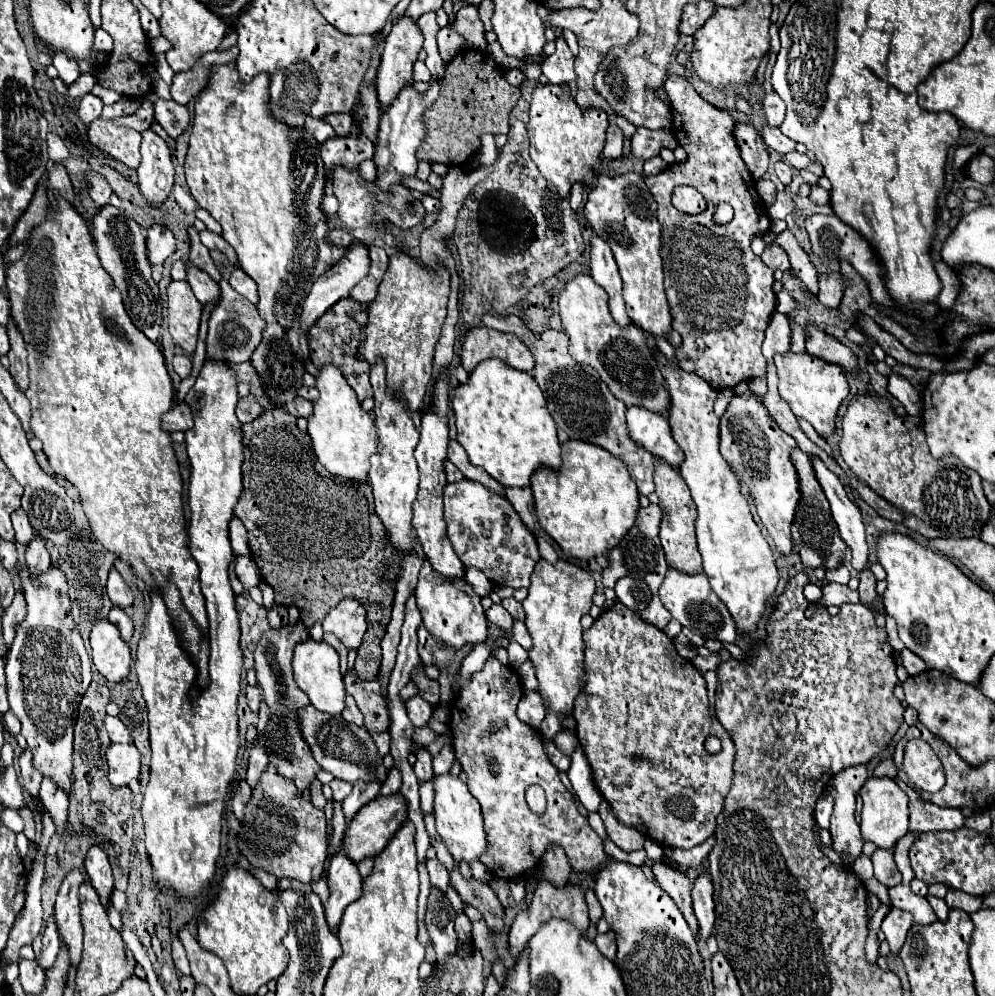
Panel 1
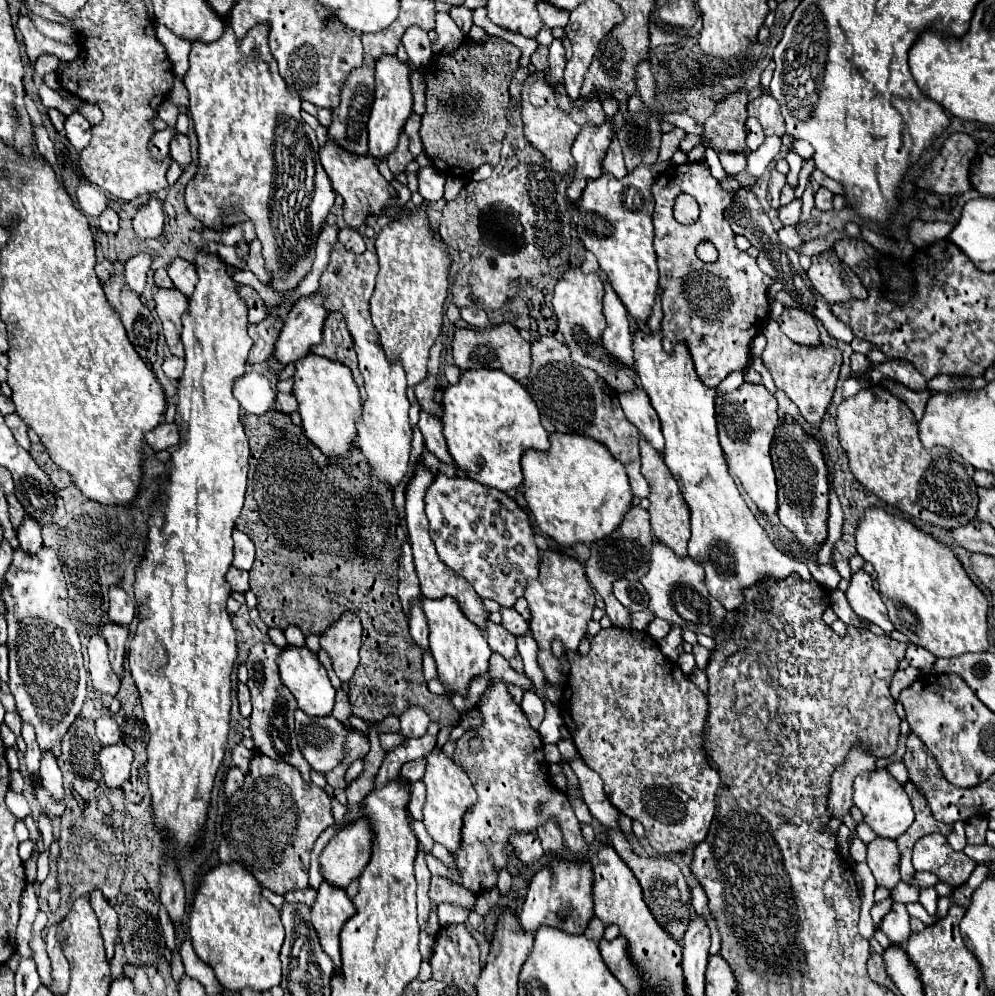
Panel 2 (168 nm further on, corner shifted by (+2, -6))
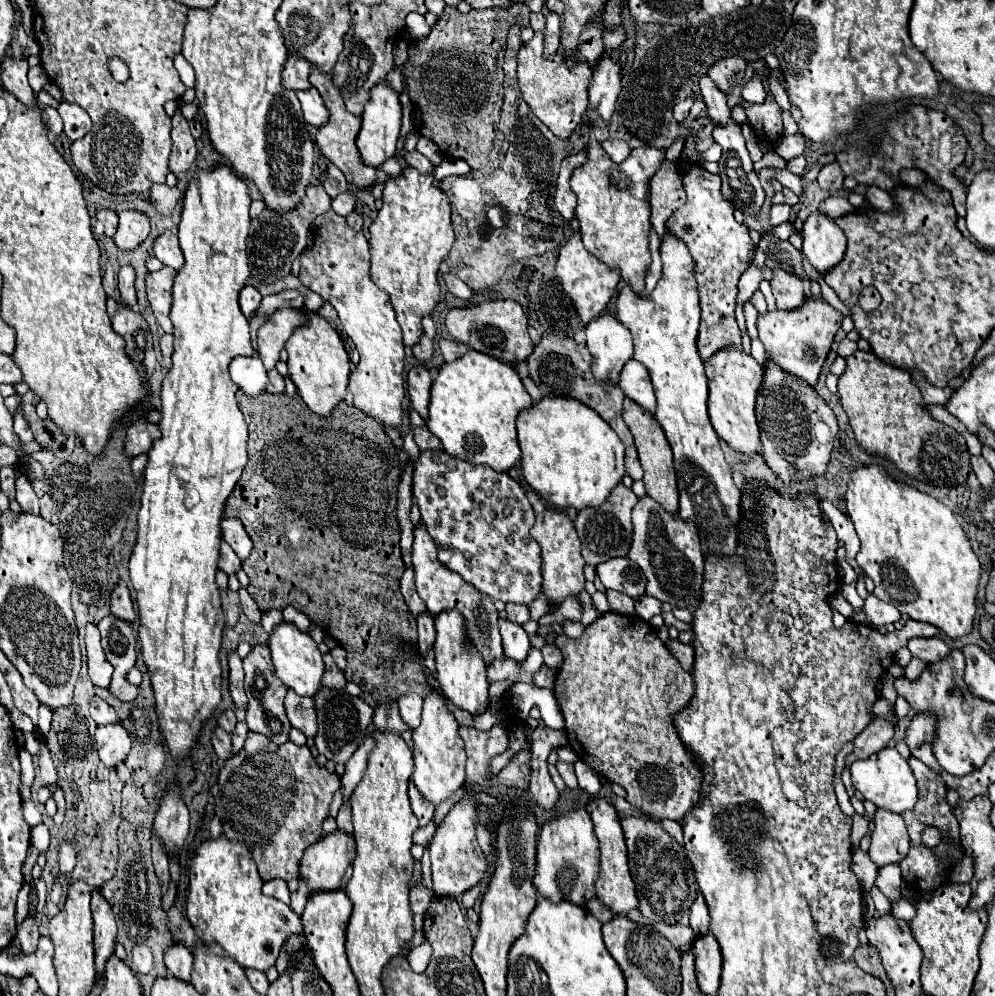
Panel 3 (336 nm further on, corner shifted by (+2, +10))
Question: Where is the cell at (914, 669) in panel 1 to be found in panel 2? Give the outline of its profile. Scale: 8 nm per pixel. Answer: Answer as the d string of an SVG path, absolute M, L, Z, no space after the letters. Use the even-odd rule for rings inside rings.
M910 644L908 648L906 648L906 662L912 666L912 668L930 668L932 664L934 664L934 656L930 654L930 652L926 652L926 650L922 650L922 648L918 648L918 646L914 646L914 644Z

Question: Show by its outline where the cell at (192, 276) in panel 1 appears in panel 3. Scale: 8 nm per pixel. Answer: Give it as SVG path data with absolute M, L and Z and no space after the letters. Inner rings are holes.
M170 230L162 232L162 234L156 238L156 242L154 242L154 256L156 256L162 264L166 264L166 266L170 266L170 268L174 268L174 270L182 268L184 256L182 256L182 250L180 250L180 244L178 244L176 234L172 234Z

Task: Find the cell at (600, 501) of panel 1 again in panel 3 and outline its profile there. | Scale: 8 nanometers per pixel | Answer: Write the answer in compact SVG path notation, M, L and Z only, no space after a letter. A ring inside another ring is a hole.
M544 396L516 418L522 448L522 476L554 508L596 508L624 476L624 444L586 404L574 398Z

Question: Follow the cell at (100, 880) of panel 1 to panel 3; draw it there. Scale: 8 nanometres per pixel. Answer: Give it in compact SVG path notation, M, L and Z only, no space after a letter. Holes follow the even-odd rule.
M98 890L92 892L92 920L94 920L94 964L96 978L104 974L104 964L114 952L116 922L110 904L100 896Z

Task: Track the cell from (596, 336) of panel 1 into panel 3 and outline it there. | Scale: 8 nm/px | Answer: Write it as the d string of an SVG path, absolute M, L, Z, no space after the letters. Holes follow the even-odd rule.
M578 230L560 248L560 254L558 254L558 260L556 260L556 274L558 274L560 282L562 282L564 292L572 298L582 324L588 324L590 320L600 316L600 312L606 308L606 304L610 302L610 298L612 298L612 294L614 294L614 290L616 290L616 286L620 282L618 270L608 268L604 262L600 262L596 256L592 256L584 248Z

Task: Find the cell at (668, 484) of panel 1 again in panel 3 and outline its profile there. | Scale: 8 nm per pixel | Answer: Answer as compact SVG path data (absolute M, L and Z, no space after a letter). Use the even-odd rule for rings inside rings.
M628 396L624 398L622 418L624 418L626 426L630 428L630 432L634 436L634 444L636 444L636 450L638 450L638 458L640 458L642 468L644 468L642 482L644 482L646 494L650 498L654 498L664 510L676 512L678 510L676 472L674 472L674 464L672 464L672 450L670 450L670 444L666 440L666 434L662 432L662 426L658 424L658 420L654 420L654 416L650 412L646 412L638 404L634 404L634 400L630 400Z

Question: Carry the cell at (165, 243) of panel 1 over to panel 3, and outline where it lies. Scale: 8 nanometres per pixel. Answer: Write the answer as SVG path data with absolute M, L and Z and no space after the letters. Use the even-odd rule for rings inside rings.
M122 266L118 274L118 292L120 292L120 302L128 308L136 304L136 290L134 290L134 270L132 266Z

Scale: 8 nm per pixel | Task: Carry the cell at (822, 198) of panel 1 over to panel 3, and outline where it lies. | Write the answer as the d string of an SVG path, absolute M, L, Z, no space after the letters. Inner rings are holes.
M836 162L822 166L822 170L820 170L820 174L818 174L818 184L820 184L824 190L838 192L838 190L842 188L842 182L844 182L844 172L842 172L842 168L840 168Z

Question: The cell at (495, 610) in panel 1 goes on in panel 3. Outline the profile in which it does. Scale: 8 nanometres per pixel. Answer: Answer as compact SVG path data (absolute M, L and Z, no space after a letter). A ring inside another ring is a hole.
M500 620L500 634L502 634L506 658L526 660L526 656L530 652L530 640L528 640L528 634L524 632L524 628L510 620Z

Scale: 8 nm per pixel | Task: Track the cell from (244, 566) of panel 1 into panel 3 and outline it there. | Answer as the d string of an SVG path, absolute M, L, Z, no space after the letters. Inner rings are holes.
M222 540L220 542L220 560L218 560L218 568L226 574L234 574L238 568L242 568L242 562L238 560L238 556L234 556L232 548Z

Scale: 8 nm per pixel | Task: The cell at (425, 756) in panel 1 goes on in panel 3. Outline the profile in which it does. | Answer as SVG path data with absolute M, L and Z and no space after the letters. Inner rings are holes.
M410 782L410 804L412 804L412 810L414 810L420 826L426 826L428 822L432 822L434 806L426 804L426 800L422 800L422 794L418 792L418 788L414 788L412 782Z

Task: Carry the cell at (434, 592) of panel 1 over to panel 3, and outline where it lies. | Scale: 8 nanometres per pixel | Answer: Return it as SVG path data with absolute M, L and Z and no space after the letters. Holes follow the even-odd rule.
M448 610L448 612L442 612L436 616L434 652L436 652L436 680L440 682L442 694L460 710L464 710L472 716L480 716L490 704L490 700L488 700L490 684L486 680L486 668L484 668L484 662L482 662L478 650L474 650L474 646L466 638L464 618L456 610Z

